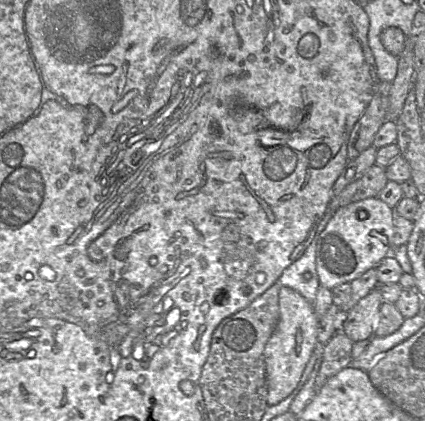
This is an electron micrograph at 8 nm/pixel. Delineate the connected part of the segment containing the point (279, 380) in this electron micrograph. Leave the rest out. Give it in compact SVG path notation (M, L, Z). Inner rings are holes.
M280 286L279 319L264 349L268 405L280 403L297 387L307 362L319 346L318 324L313 304L294 289Z

